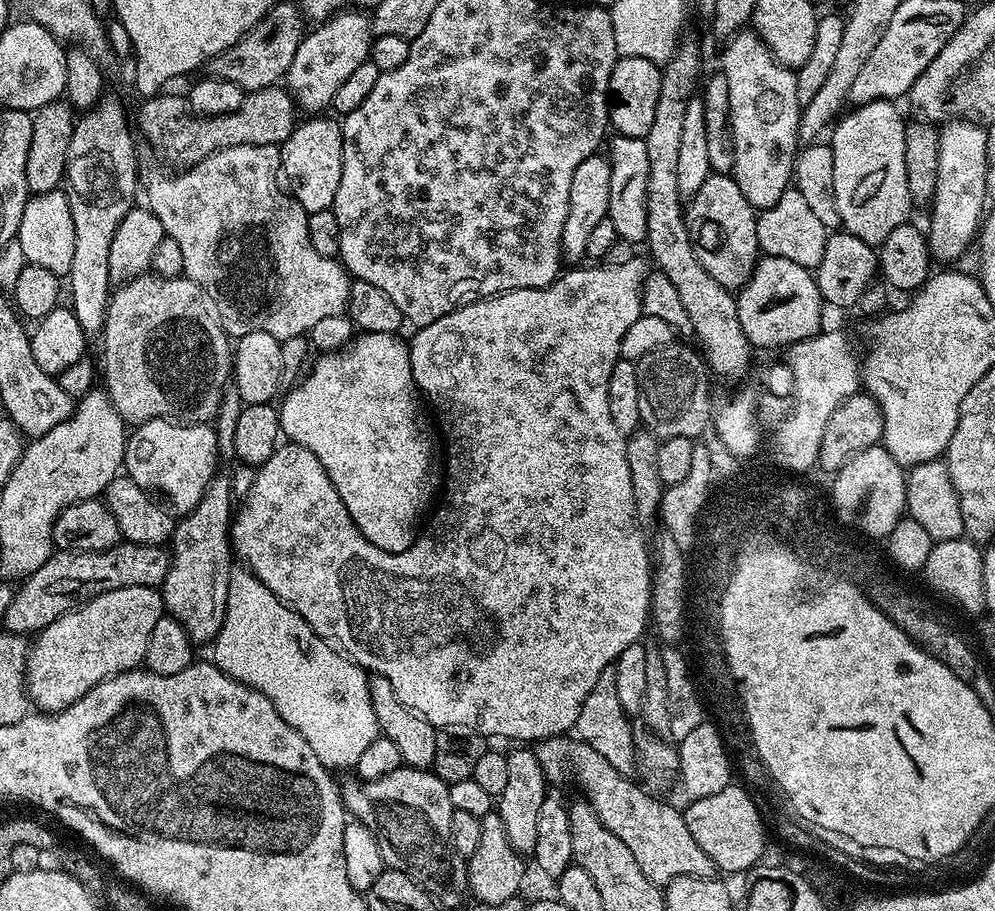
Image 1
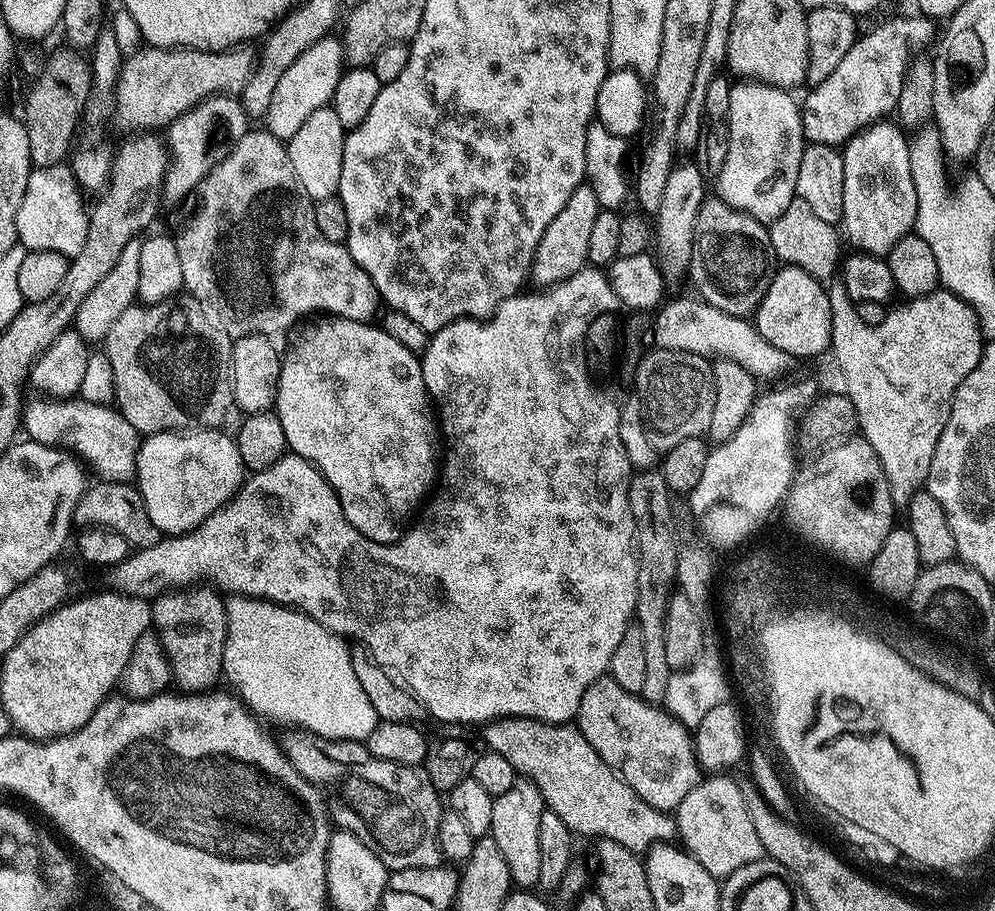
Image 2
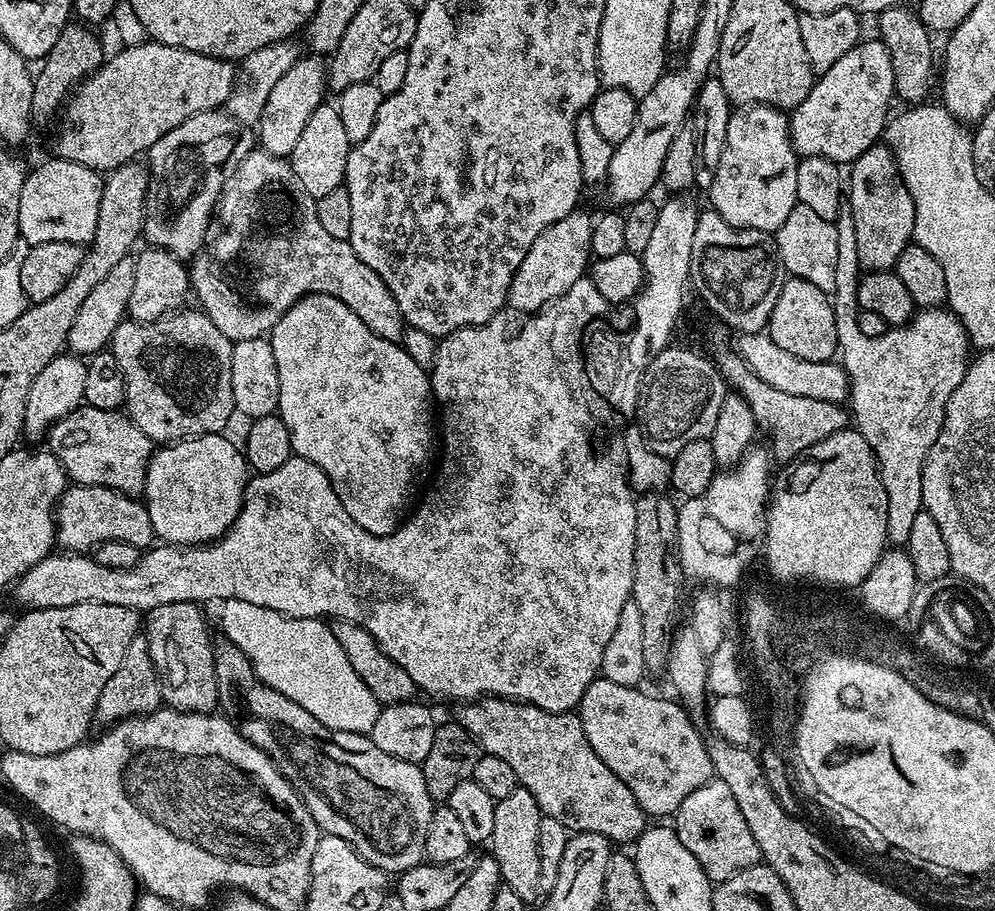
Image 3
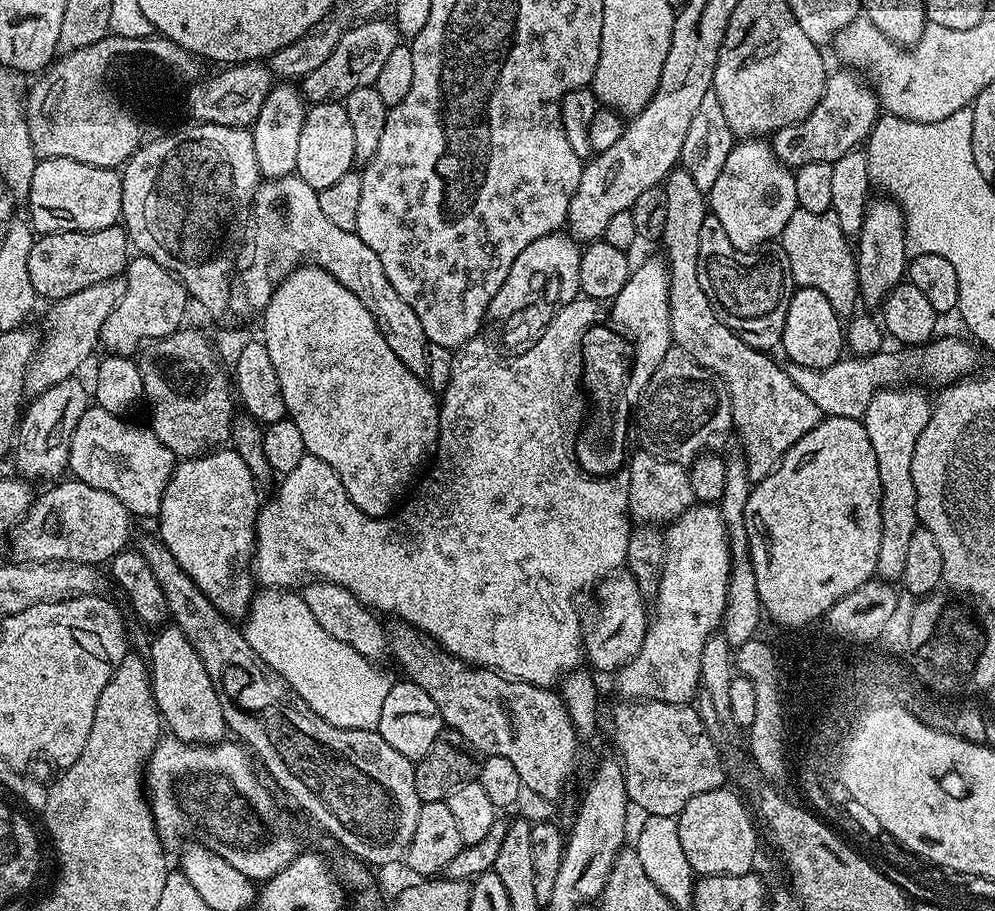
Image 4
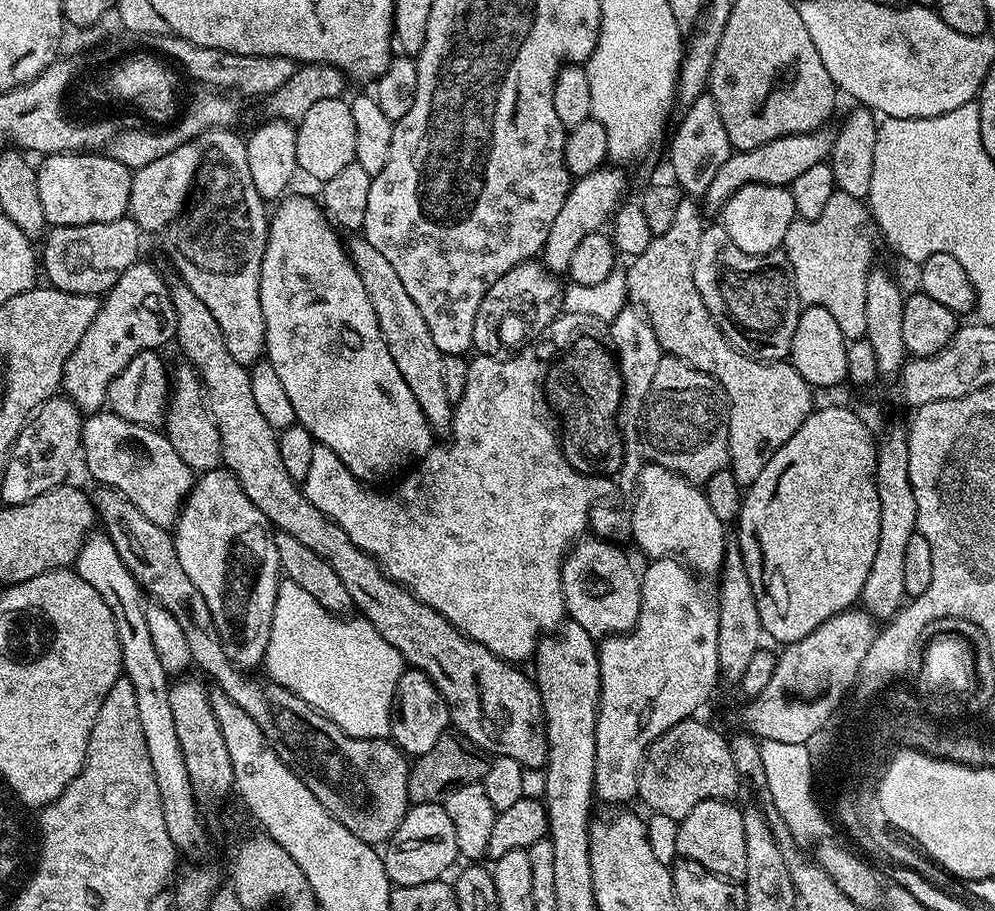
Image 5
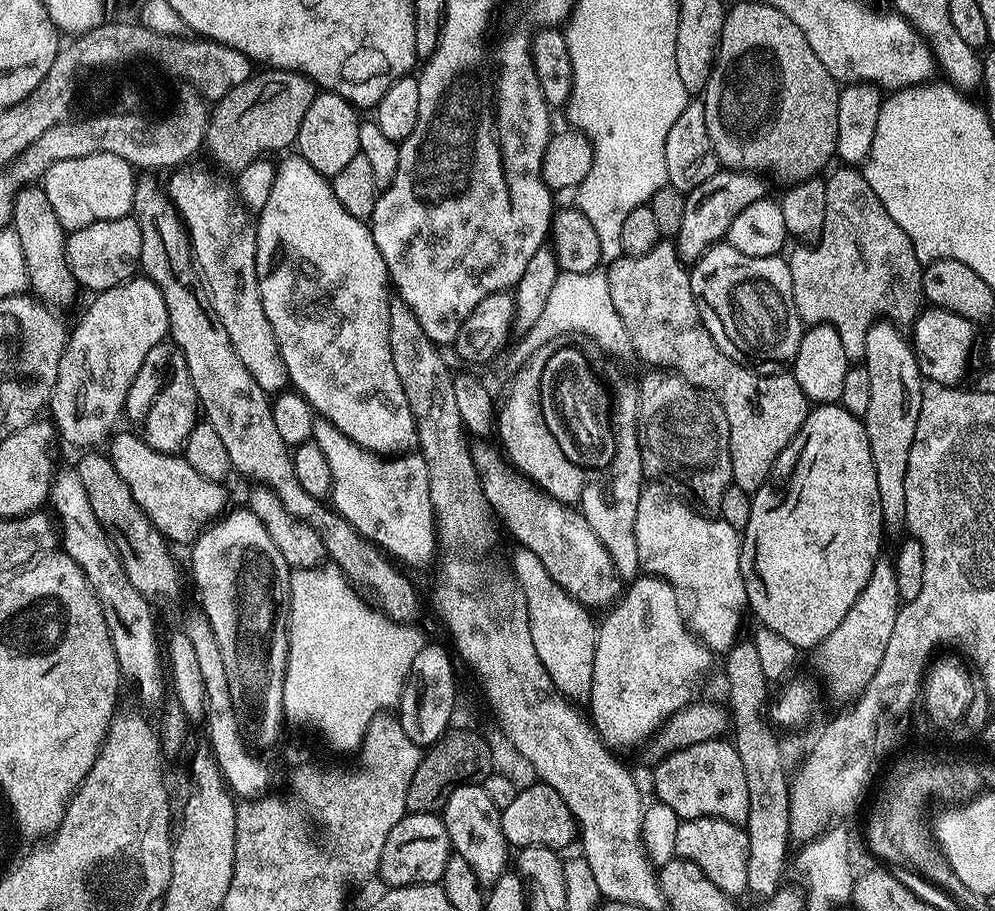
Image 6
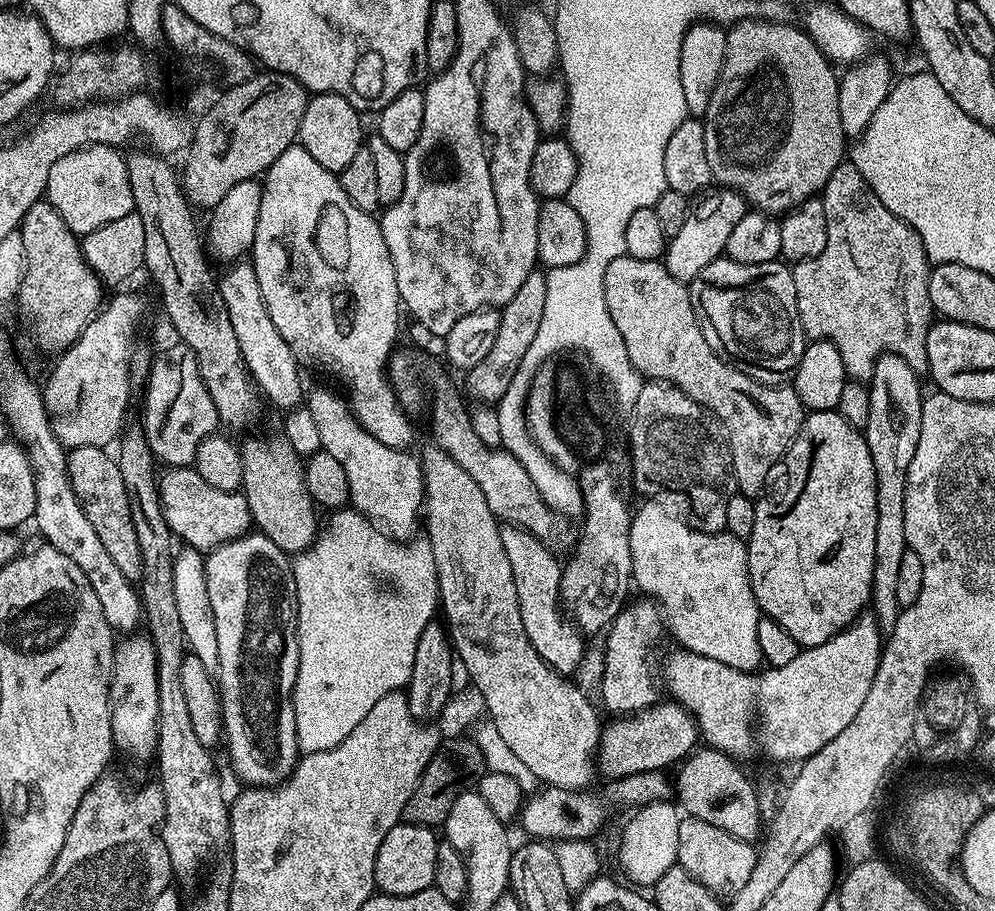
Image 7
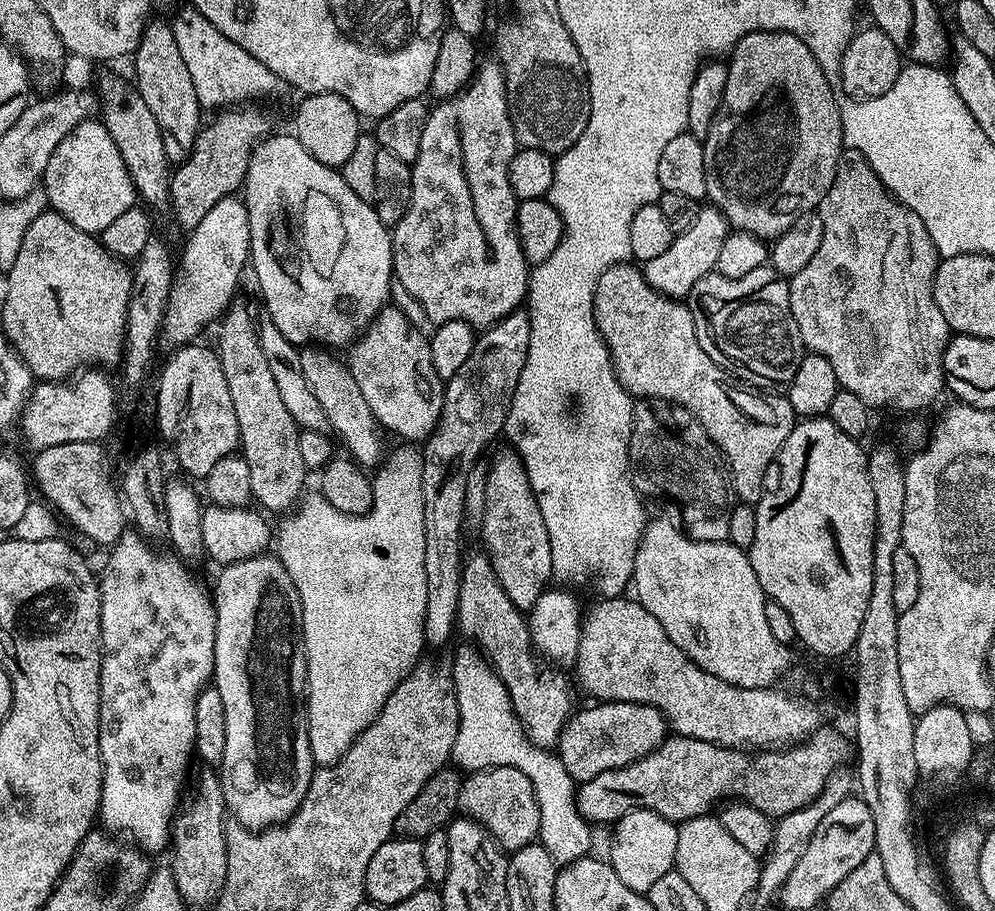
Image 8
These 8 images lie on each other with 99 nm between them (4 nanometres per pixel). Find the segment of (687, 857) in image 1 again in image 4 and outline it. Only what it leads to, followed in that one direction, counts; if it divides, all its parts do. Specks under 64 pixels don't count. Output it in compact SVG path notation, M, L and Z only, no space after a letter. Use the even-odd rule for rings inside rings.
M403 622L393 625L393 628L390 628L391 656L404 667L403 675L407 679L422 686L422 690L426 690L426 694L434 698L434 706L438 706L445 725L451 731L462 734L462 738L466 738L466 742L471 744L477 753L510 758L510 762L514 762L514 767L518 769L518 778L522 778L529 793L533 792L544 800L558 799L563 794L568 779L576 772L576 759L580 756L582 743L582 737L576 731L559 691L539 688L530 682L511 680L509 676L493 672L491 668L469 666L463 660L452 657L417 628Z

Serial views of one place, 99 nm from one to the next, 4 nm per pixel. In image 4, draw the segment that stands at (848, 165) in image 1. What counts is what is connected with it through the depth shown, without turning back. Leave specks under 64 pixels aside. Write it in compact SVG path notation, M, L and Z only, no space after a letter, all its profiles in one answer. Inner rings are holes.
M869 199L862 222L862 230L854 244L856 254L856 286L861 297L883 302L890 290L905 279L910 263L908 243L905 242L904 215L900 207L890 199Z

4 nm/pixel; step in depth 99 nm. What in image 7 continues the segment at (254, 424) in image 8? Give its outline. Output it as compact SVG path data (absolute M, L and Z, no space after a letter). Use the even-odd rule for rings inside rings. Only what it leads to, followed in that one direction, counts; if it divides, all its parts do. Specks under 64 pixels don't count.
M280 434L262 442L258 440L248 441L246 446L243 445L242 455L244 458L242 491L250 506L253 525L263 536L270 538L270 542L274 542L274 546L278 546L284 552L289 554L305 552L316 541L318 523L316 524L317 509L312 503L312 495L308 493L308 487L304 481L302 457L292 449L290 442L286 442L283 435Z

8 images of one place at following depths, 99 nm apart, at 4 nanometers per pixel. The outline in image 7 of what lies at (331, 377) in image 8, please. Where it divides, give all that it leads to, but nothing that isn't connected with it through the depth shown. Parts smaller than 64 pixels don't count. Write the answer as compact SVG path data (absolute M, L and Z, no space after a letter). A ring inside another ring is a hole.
M316 388L313 392L311 389L306 396L306 407L310 410L310 414L314 414L318 434L322 434L321 449L332 454L334 459L342 465L342 470L346 470L346 482L350 482L348 498L351 507L367 516L381 529L387 530L395 539L401 542L411 541L417 535L416 523L419 520L421 523L422 509L425 507L424 470L421 461L417 457L415 460L410 454L411 451L391 448L378 442L378 438L374 438L374 434L370 434L356 421L349 401L339 391L336 392L331 392L328 388Z

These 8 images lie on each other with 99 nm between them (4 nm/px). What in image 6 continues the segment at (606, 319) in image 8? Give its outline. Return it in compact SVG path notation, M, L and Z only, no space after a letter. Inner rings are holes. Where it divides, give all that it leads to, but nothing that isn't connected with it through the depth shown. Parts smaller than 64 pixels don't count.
M661 242L654 246L654 250L650 250L650 254L642 254L641 256L621 255L620 259L611 261L607 265L606 275L608 277L608 285L610 286L610 298L614 301L614 308L618 310L618 314L622 318L622 322L628 331L631 351L637 352L642 359L656 370L671 370L676 372L682 378L686 378L694 386L698 386L704 392L708 392L714 396L721 406L726 410L726 422L730 426L730 466L732 467L732 483L737 484L742 490L746 490L749 494L759 490L760 487L768 480L768 475L772 473L772 467L776 464L776 459L782 454L782 450L786 450L789 442L798 434L798 430L802 426L802 422L808 417L810 411L810 402L806 398L806 394L802 394L802 386L798 386L798 382L787 371L776 370L773 376L763 376L763 371L753 370L749 365L739 364L730 359L726 354L722 354L722 350L718 350L718 346L714 342L714 338L710 338L710 330L706 330L706 326L702 322L702 318L698 314L698 306L694 302L694 294L690 286L690 272L682 263L680 251L672 242Z

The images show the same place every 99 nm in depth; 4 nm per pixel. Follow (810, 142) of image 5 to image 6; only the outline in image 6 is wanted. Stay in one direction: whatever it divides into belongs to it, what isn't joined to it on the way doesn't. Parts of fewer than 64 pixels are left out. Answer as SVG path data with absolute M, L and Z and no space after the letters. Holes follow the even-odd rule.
M724 168L717 170L702 186L685 195L686 210L682 213L682 230L674 237L683 261L695 262L707 248L713 248L727 237L730 226L746 206L765 199L769 195L768 184L763 175L749 170Z

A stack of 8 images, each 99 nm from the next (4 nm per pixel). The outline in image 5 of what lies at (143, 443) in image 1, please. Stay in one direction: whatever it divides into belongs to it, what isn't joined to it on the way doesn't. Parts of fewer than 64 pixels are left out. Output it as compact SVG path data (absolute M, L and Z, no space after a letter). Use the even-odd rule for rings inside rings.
M223 467L214 468L203 473L193 483L188 499L181 507L180 517L175 522L174 539L182 570L186 570L190 582L198 586L202 598L206 598L206 606L210 606L214 626L218 630L220 641L224 643L224 653L241 670L259 669L264 663L278 586L282 579L276 537L270 531L262 510L258 510L258 506L254 506L254 502L246 498L242 486Z

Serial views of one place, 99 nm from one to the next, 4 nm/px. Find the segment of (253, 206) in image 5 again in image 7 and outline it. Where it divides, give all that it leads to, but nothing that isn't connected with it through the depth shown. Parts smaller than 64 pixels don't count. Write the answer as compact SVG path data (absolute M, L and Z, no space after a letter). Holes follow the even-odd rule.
M236 262L225 268L228 269L224 277L219 277L218 287L226 314L230 314L230 326L234 326L234 334L238 334L238 346L248 375L267 403L269 400L276 408L291 410L306 396L306 387L300 381L301 365L296 363L290 346L286 346L286 338L278 334L278 326L270 322L266 302L262 302L262 290L258 290L258 274L254 274L251 263Z

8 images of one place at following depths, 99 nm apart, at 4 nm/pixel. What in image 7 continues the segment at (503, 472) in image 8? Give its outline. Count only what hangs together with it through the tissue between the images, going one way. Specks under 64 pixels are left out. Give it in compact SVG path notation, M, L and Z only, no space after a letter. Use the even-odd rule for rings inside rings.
M504 526L500 533L502 546L506 546L506 558L510 558L510 570L514 570L514 586L518 586L518 604L522 610L522 626L526 626L526 638L530 638L530 646L538 650L555 672L571 677L572 671L584 660L585 637L571 619L564 620L560 599L561 561L556 561L545 541L524 528Z

